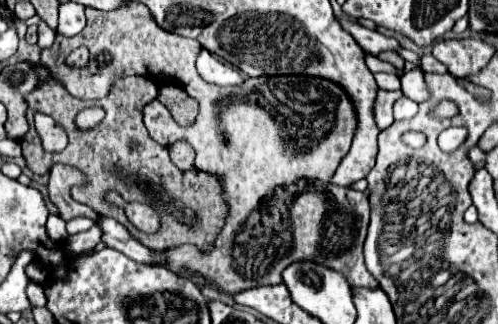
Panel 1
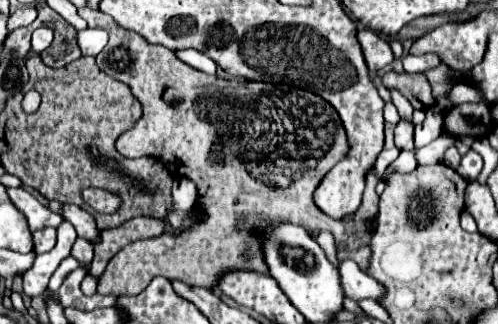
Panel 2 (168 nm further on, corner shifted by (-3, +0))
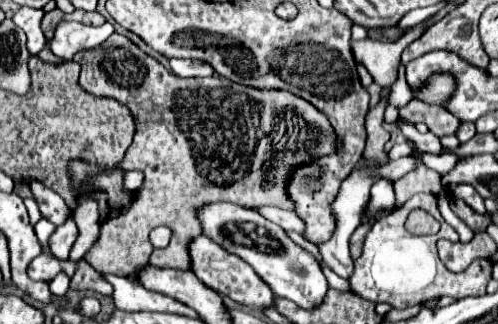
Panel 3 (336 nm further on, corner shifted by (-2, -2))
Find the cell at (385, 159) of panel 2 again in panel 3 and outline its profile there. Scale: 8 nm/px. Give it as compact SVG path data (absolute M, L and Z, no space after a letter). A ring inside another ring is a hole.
M407 142L397 143L388 152L389 160L396 160L405 155L412 155L413 151Z

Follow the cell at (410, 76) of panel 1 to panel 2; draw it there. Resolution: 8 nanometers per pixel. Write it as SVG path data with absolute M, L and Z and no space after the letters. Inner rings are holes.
M459 83L454 85L448 99L455 105L465 102L478 103L482 99L482 93L469 83Z

